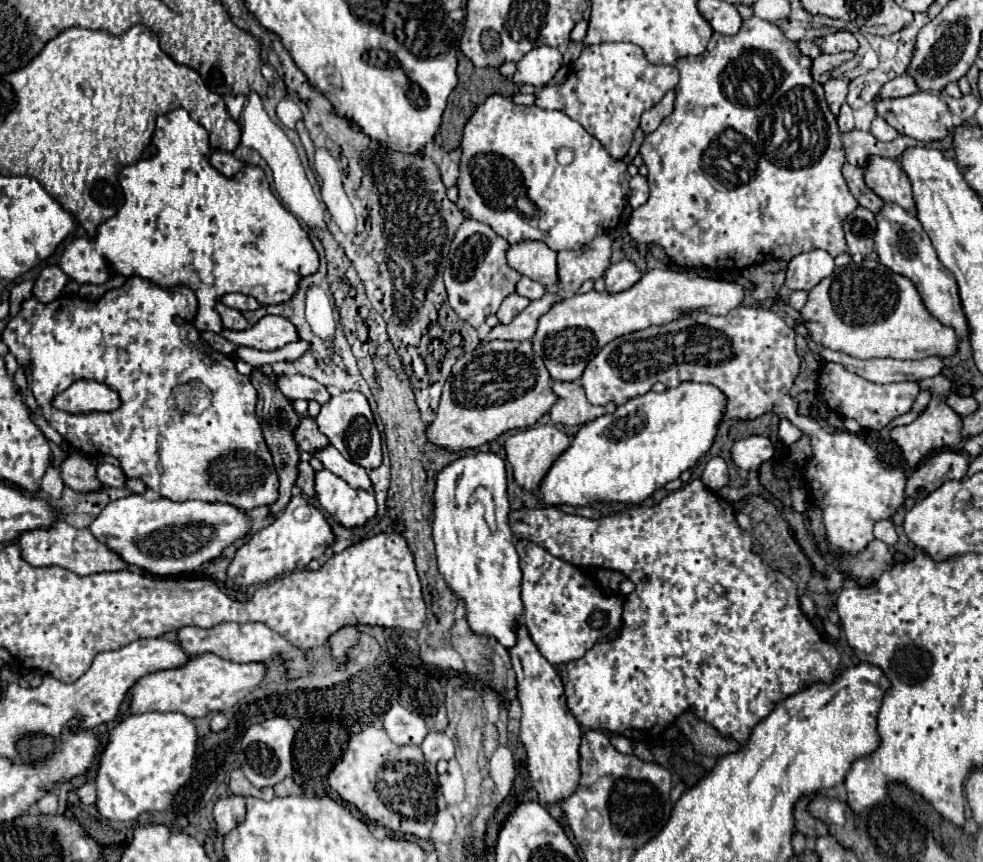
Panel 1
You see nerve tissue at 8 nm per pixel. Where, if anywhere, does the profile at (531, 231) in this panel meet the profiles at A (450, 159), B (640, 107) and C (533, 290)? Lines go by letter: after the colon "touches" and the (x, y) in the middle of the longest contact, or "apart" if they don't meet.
A: touches (458, 166)
B: touches (583, 129)
C: apart

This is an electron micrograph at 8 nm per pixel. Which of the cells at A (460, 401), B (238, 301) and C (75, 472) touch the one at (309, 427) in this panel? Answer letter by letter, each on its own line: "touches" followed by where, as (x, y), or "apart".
A: apart
B: apart
C: apart

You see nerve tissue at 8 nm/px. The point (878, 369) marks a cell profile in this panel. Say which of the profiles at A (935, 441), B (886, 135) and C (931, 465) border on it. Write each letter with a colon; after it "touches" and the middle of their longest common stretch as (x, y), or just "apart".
A: touches (931, 377)
B: apart
C: apart

